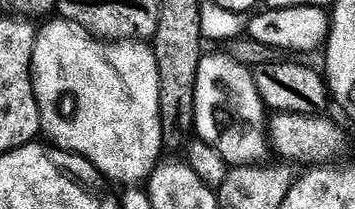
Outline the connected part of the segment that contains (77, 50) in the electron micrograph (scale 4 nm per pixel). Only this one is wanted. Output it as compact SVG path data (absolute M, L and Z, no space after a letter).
M62 17L52 19L54 20L48 24L44 26L42 24L37 31L34 56L32 57L32 83L34 84L35 98L39 102L41 133L57 149L82 156L109 181L130 182L126 184L138 184L145 181L153 173L164 154L162 153L162 142L165 127L161 116L161 76L158 75L155 49L149 43L134 42L128 39L106 41L90 34L77 22Z

